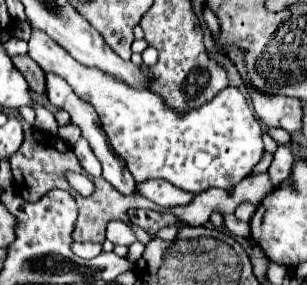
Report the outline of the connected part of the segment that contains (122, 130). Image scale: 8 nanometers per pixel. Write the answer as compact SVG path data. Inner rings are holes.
M32 28L28 46L30 58L36 60L44 72L62 76L82 100L94 106L112 148L126 160L136 182L164 178L194 194L208 188L230 190L230 176L246 178L264 154L262 128L236 88L228 86L218 92L212 102L178 116L164 106L158 94L138 92L98 68L76 62L60 44L38 28Z

